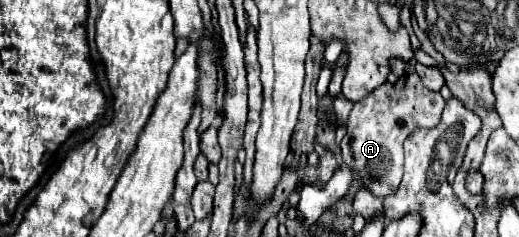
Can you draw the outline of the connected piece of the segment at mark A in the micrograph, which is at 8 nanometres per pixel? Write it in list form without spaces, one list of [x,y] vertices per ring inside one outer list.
[[[417,73],[403,75],[395,85],[383,83],[379,89],[357,101],[349,113],[347,133],[341,141],[343,163],[347,163],[375,197],[397,191],[403,177],[403,141],[415,129],[435,127],[441,119],[445,99],[421,85]]]

